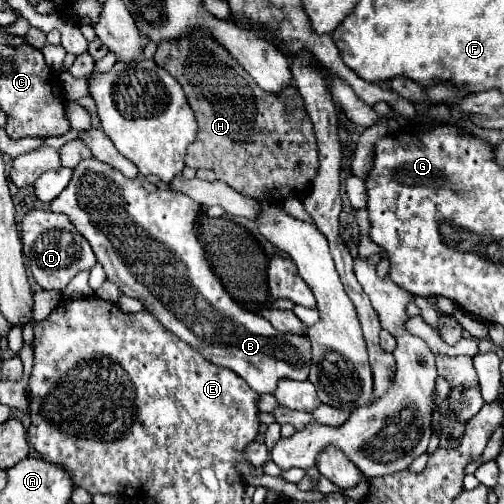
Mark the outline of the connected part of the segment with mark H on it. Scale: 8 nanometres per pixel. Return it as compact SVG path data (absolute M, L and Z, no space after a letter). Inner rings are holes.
M192 30L178 42L160 42L154 60L182 84L196 114L198 134L188 146L186 166L212 170L218 180L248 198L262 198L268 190L284 202L290 194L300 196L310 186L318 172L318 148L296 88L288 86L282 96L270 96L204 30Z

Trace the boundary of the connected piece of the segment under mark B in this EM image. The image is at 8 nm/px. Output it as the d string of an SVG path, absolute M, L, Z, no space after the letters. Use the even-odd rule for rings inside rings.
M80 162L74 168L70 186L64 188L62 194L50 204L50 210L66 214L76 230L90 242L98 262L106 270L108 280L112 280L126 296L140 300L148 312L152 312L170 332L204 354L206 360L216 366L230 368L244 378L254 392L272 394L280 378L308 378L312 362L308 338L282 334L262 316L244 312L214 276L206 260L204 246L194 230L200 204L192 198L174 190L156 190L150 194L138 178L126 178L122 172L104 162Z

